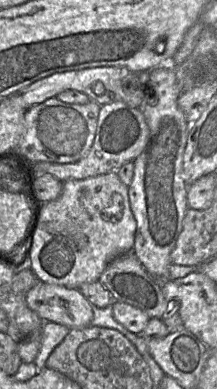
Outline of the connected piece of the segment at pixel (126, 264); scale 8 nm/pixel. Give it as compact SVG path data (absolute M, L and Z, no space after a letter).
M133 251L113 259L100 275L98 281L111 293L114 302L130 304L145 312L150 318L163 321L170 332L185 329L179 314L179 303L176 300L167 299L163 295L162 283L146 270Z

